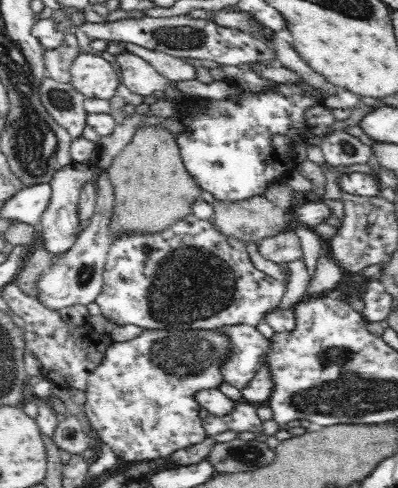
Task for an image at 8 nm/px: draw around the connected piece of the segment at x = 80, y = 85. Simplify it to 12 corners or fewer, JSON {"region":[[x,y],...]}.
{"region":[[82,52],[71,84],[85,98],[110,100],[119,78],[112,64]]}

